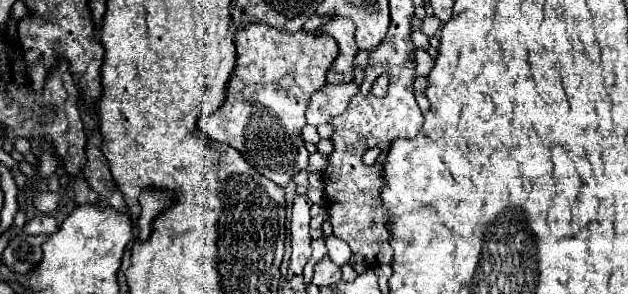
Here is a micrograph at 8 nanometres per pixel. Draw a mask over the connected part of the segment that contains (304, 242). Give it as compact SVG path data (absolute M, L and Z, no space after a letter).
M295 195L291 209L291 271L303 275L303 267L311 257L311 235L309 235L309 207L311 201L307 195Z

